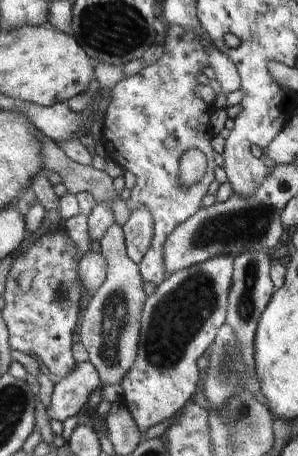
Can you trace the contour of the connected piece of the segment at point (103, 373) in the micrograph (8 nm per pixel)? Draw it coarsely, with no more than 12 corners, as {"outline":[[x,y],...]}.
{"outline":[[117,224],[107,272],[84,301],[79,343],[103,386],[135,360],[146,296]]}

